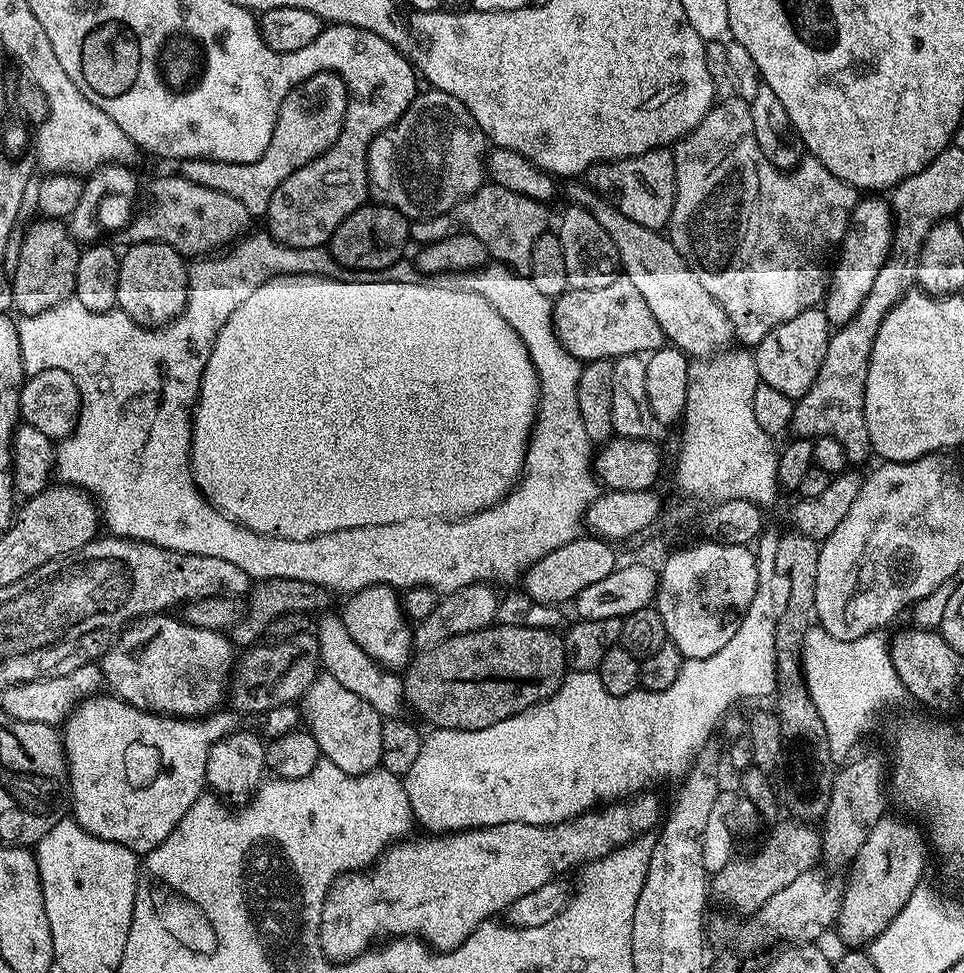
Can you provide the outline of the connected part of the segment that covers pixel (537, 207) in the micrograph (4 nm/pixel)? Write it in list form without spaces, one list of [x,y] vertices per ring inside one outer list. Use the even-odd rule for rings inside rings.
[[[486,182],[473,196],[458,202],[450,210],[437,216],[422,216],[413,219],[410,224],[410,240],[413,245],[423,246],[443,240],[448,235],[469,232],[478,238],[489,257],[513,272],[526,274],[530,270],[530,254],[534,251],[534,242],[549,227],[548,212],[541,201],[514,194],[506,186]]]

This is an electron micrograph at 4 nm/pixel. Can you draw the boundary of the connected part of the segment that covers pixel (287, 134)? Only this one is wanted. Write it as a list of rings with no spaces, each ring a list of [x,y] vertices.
[[[318,72],[306,78],[302,83],[292,88],[280,106],[280,113],[270,138],[270,146],[262,154],[262,158],[252,160],[249,164],[231,164],[221,160],[182,160],[178,164],[178,174],[190,182],[198,182],[198,186],[210,186],[210,190],[222,190],[222,194],[230,194],[230,198],[238,198],[242,206],[253,218],[260,218],[268,212],[274,190],[303,164],[308,164],[316,156],[321,156],[325,150],[331,148],[340,136],[344,125],[345,114],[348,112],[348,87],[335,72]]]

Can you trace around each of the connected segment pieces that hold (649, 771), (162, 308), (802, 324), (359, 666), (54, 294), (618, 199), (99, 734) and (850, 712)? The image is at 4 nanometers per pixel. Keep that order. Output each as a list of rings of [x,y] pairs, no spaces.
[[[768,530],[758,541],[755,549],[758,590],[751,593],[748,613],[741,618],[740,625],[738,620],[731,629],[726,646],[707,653],[700,660],[685,660],[682,670],[678,670],[674,686],[666,686],[666,690],[657,692],[637,690],[625,696],[615,696],[602,686],[602,678],[596,672],[569,671],[554,695],[518,713],[520,720],[516,720],[516,724],[520,724],[520,752],[532,752],[532,760],[536,760],[536,768],[540,768],[540,788],[544,788],[544,796],[552,800],[552,816],[544,816],[544,820],[562,824],[581,812],[589,811],[593,807],[592,800],[599,796],[632,798],[651,789],[648,787],[659,780],[683,777],[698,750],[707,745],[704,743],[715,730],[720,715],[731,704],[747,696],[771,697],[777,691],[775,630],[790,592],[785,573],[775,570],[777,537],[776,532]]]
[[[145,239],[143,242],[132,242],[120,256],[118,270],[118,298],[116,307],[125,312],[130,319],[144,328],[158,329],[169,324],[175,316],[182,314],[188,297],[188,264],[185,257],[170,246],[157,244],[155,240]]]
[[[809,306],[803,308],[794,318],[774,326],[762,342],[755,345],[756,372],[760,383],[774,386],[781,394],[786,394],[793,402],[800,399],[814,386],[814,378],[818,378],[818,370],[822,366],[822,358],[826,354],[830,325],[823,307]]]
[[[332,610],[325,611],[317,615],[314,620],[314,635],[316,637],[316,650],[319,663],[327,675],[333,676],[346,690],[351,690],[353,694],[358,694],[382,718],[396,718],[401,715],[400,707],[405,707],[404,682],[395,671],[389,670],[383,664],[379,664],[370,654],[350,638],[350,632],[346,630],[343,619],[336,616]]]
[[[36,218],[22,232],[18,270],[10,274],[12,302],[21,317],[42,314],[42,310],[58,307],[62,302],[73,299],[76,291],[76,271],[82,248],[68,233],[61,221],[51,218]]]
[[[671,147],[655,148],[646,154],[638,154],[621,160],[609,160],[606,164],[596,164],[586,173],[587,185],[600,196],[611,201],[622,214],[641,226],[657,230],[668,227],[668,221],[672,218],[674,210],[674,198],[676,197],[676,157]]]
[[[95,694],[77,703],[62,724],[68,763],[70,812],[92,836],[120,844],[137,854],[153,852],[205,791],[206,754],[218,738],[212,718],[177,718],[143,712],[115,695]]]
[[[818,624],[811,625],[804,635],[802,681],[822,718],[833,763],[845,763],[859,740],[875,726],[880,712],[907,697],[894,668],[891,641],[884,635],[878,631],[862,638],[839,640]]]

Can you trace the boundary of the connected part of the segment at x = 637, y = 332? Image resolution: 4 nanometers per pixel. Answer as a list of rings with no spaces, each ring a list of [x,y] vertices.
[[[626,275],[616,276],[607,287],[569,288],[562,295],[555,297],[552,306],[552,324],[555,334],[563,348],[581,362],[590,360],[615,360],[624,355],[641,355],[655,352],[666,342],[664,331],[656,328],[654,316],[648,316],[650,308],[642,299],[642,294],[634,287],[634,282]]]

